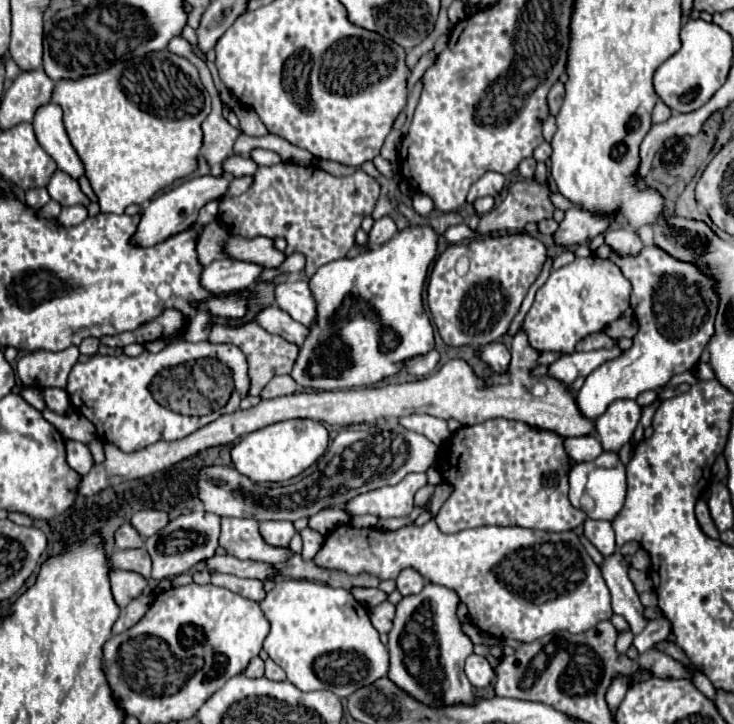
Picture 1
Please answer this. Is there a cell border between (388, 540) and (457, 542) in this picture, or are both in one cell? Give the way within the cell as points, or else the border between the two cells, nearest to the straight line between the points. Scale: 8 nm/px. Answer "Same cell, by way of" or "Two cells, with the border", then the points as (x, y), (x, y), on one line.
Same cell, by way of (423, 540)

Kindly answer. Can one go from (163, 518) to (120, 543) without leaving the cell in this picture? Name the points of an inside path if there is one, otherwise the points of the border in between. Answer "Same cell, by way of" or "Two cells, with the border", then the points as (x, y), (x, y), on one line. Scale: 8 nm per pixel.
Two cells, with the border (130, 522), (131, 525), (133, 525), (133, 527), (137, 530), (137, 533), (139, 533), (139, 535), (144, 539)

